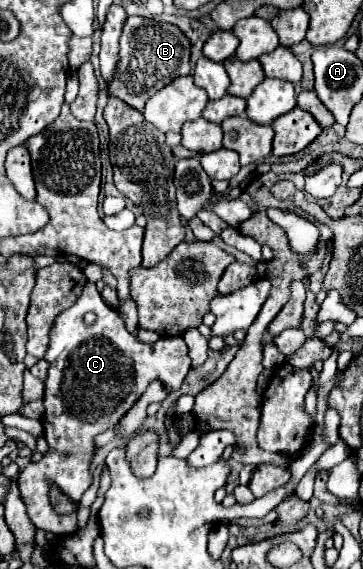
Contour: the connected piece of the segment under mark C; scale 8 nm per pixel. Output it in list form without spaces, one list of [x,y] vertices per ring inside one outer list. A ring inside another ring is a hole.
[[[86,283],[78,301],[70,309],[60,313],[60,317],[56,317],[56,321],[52,325],[52,333],[50,333],[50,345],[48,345],[44,359],[50,363],[50,369],[48,369],[46,387],[44,387],[46,411],[44,411],[42,423],[44,423],[44,437],[46,437],[50,449],[46,451],[40,461],[28,463],[18,473],[18,485],[20,485],[22,497],[26,499],[24,503],[26,503],[28,517],[32,519],[32,523],[38,529],[44,529],[50,533],[68,535],[68,533],[76,531],[76,527],[78,527],[76,513],[58,515],[54,511],[54,507],[50,503],[50,485],[56,485],[72,503],[80,503],[80,497],[92,485],[92,473],[88,467],[96,453],[94,437],[104,433],[106,429],[114,427],[130,411],[130,407],[140,399],[140,395],[146,391],[150,381],[160,379],[160,381],[164,381],[164,385],[168,389],[178,389],[190,371],[190,357],[188,357],[188,347],[182,337],[160,337],[152,347],[138,341],[134,335],[128,333],[118,311],[114,311],[112,307],[102,303],[102,297],[100,297],[96,285]],[[86,311],[92,311],[96,315],[96,321],[92,325],[86,325],[82,321],[82,315]]]

